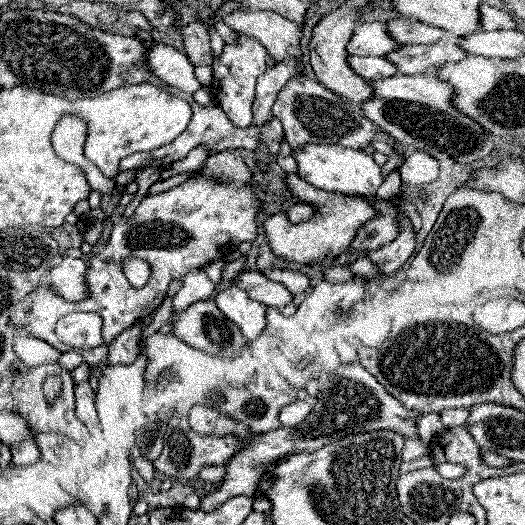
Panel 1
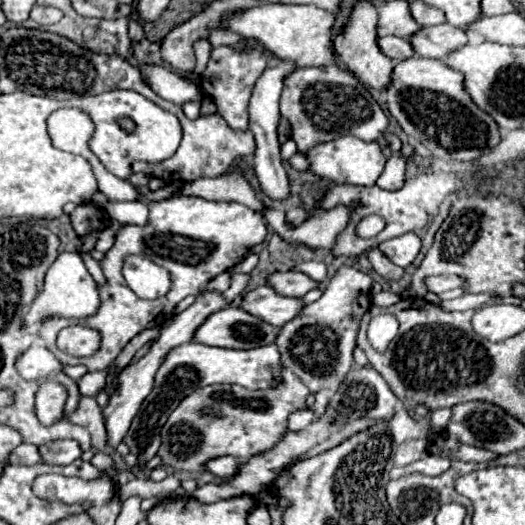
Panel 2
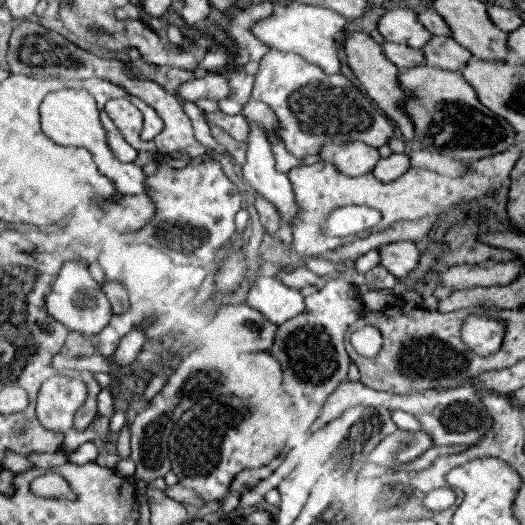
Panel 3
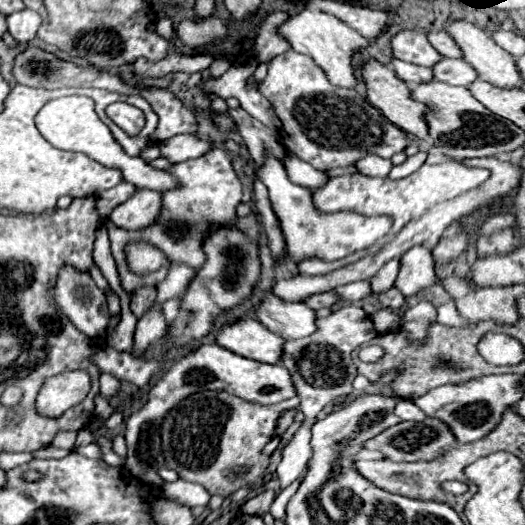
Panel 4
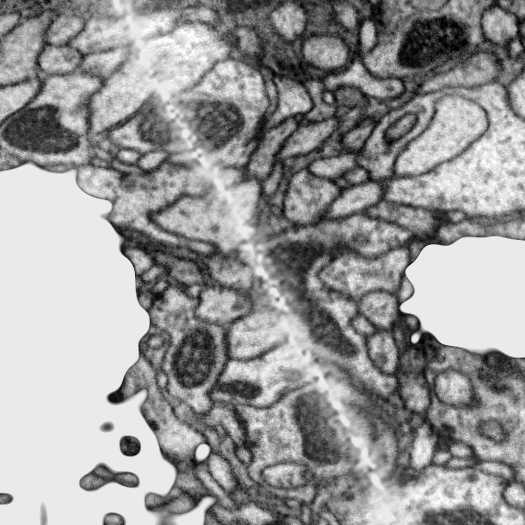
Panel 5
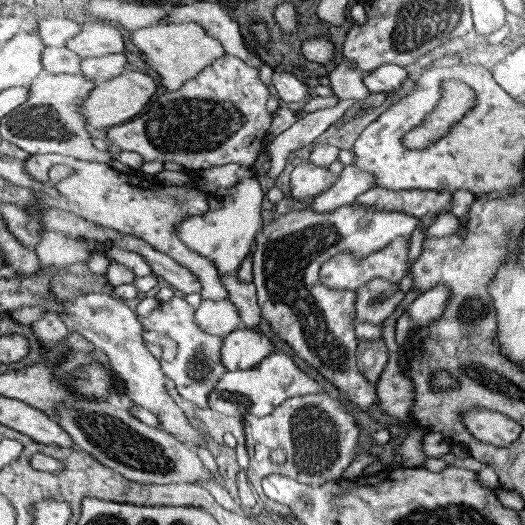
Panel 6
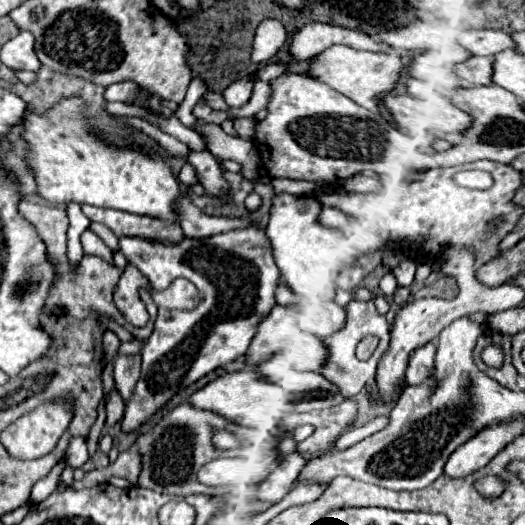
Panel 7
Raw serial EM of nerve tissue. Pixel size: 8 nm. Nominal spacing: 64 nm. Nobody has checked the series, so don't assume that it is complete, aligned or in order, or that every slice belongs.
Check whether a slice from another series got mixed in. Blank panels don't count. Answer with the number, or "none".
none

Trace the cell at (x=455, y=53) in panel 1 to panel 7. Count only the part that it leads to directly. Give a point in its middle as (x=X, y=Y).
(x=476, y=71)

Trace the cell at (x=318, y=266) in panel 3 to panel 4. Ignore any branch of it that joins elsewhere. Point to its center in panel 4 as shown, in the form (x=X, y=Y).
(x=357, y=291)

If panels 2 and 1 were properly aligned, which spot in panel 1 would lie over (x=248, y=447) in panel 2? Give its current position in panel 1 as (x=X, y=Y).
(x=241, y=454)

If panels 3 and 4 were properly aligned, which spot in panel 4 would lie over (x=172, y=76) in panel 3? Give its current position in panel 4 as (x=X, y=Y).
(x=179, y=71)

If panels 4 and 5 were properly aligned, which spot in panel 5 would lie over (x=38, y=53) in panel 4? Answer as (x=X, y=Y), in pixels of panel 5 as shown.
(x=485, y=46)

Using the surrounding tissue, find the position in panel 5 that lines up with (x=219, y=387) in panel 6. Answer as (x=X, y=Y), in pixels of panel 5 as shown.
(x=211, y=382)

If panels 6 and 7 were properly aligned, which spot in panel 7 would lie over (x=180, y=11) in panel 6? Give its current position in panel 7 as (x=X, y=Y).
(x=344, y=31)

